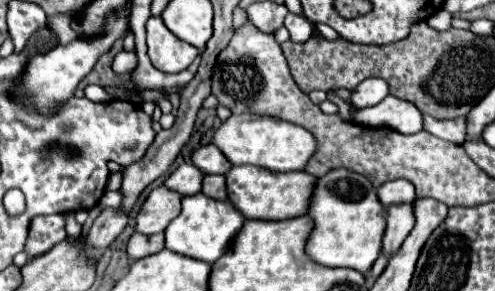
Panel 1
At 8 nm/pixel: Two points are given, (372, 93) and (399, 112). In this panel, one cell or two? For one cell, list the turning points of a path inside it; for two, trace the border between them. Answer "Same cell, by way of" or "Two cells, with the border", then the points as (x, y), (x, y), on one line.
Two cells, with the border (353, 106), (357, 110), (365, 110), (366, 107), (373, 107), (378, 105), (378, 103), (381, 103), (389, 94)

